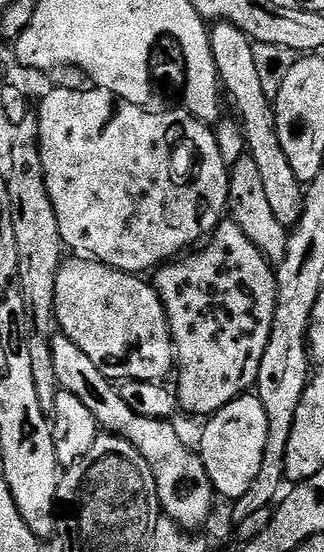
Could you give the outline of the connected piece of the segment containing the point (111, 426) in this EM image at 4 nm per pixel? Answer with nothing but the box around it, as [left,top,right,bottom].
[52,333,217,529]

